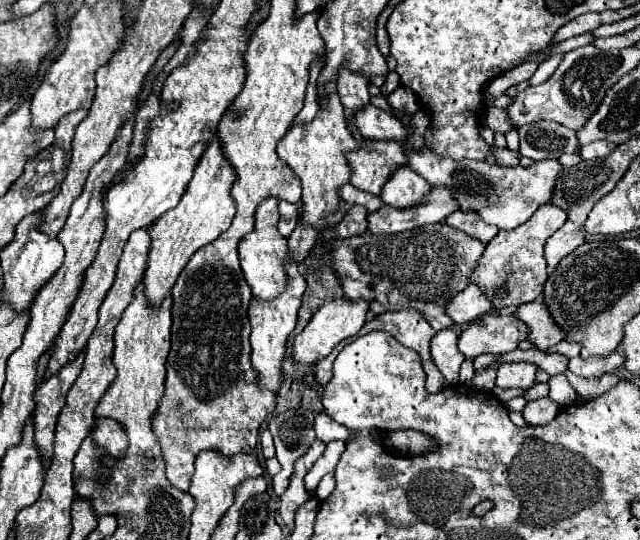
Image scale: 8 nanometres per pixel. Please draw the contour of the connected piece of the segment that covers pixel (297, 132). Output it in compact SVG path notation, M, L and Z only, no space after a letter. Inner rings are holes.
M332 91L332 95L328 95L328 107L318 111L312 123L304 123L304 127L292 125L276 147L278 157L284 159L302 181L302 221L312 225L316 231L334 225L344 215L338 211L340 197L336 191L350 181L350 165L344 157L344 151L352 151L356 145L356 139L352 139L352 133L348 131L348 123L344 123L344 107L340 107L338 91Z

